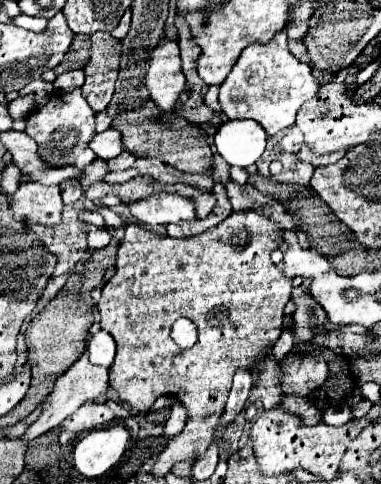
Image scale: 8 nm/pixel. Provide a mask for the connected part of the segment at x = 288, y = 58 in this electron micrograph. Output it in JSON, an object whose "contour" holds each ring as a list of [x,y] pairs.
{"contour":[[[284,28],[268,44],[254,42],[242,52],[226,82],[220,86],[220,106],[226,118],[252,118],[264,126],[266,134],[278,134],[280,130],[290,128],[300,106],[318,94],[322,84],[314,78],[308,64],[298,62],[290,54],[286,38]]]}

